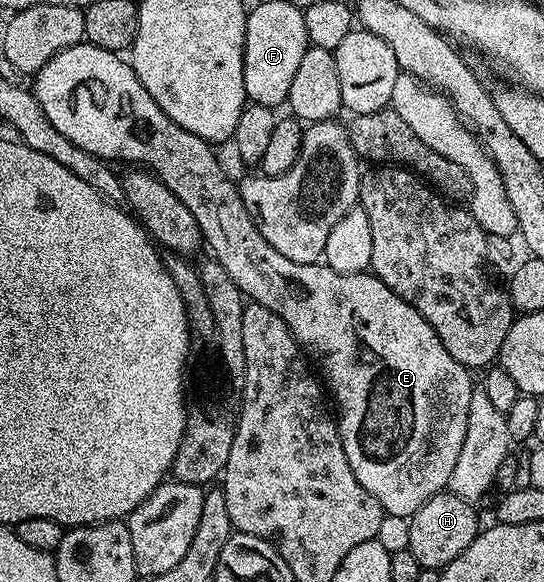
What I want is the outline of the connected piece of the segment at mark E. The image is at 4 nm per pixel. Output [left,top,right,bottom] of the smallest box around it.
[32,43,475,517]

